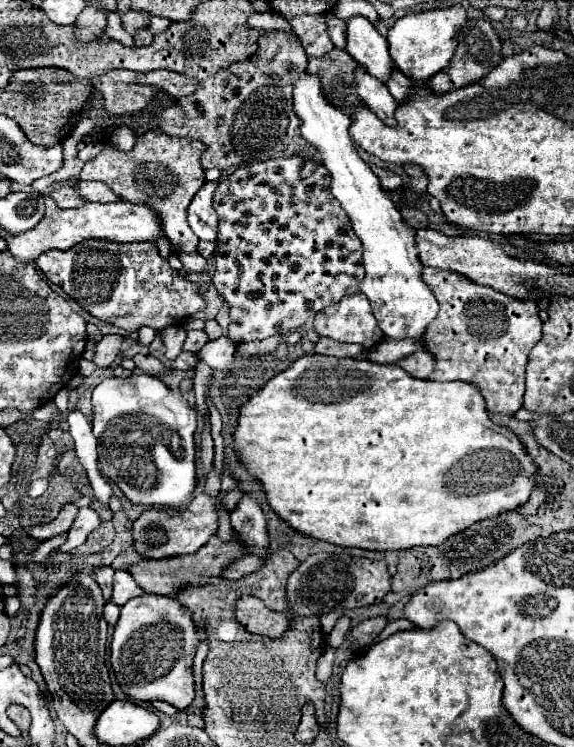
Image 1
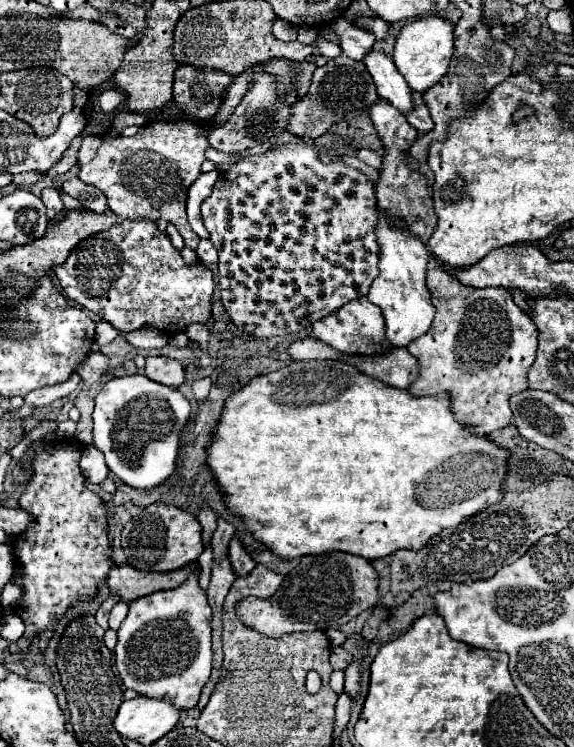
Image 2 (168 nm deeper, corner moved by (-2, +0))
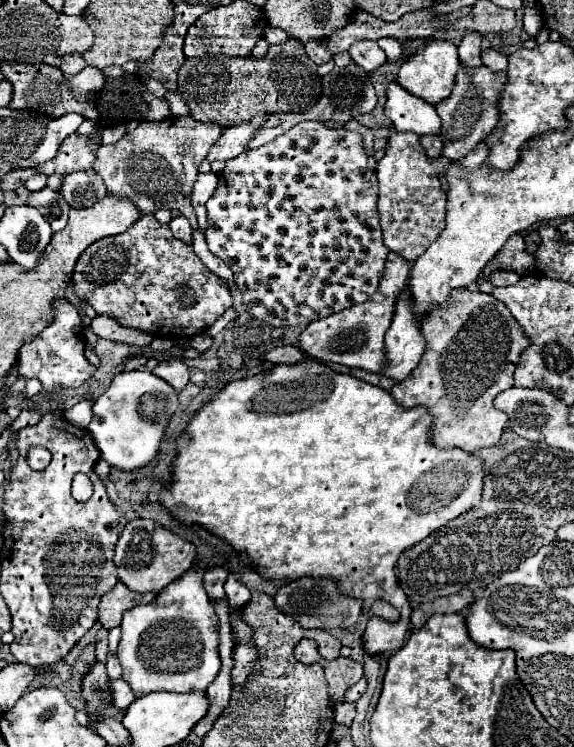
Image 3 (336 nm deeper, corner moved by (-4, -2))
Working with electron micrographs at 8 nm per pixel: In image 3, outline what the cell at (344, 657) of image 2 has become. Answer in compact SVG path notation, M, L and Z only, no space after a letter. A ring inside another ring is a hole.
M347 657L325 661L323 667L325 667L325 677L329 681L329 701L335 705L345 701L347 689L355 685L363 675L363 665Z

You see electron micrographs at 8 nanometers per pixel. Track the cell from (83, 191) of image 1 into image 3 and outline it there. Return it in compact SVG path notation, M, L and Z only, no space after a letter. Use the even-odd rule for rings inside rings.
M89 169L65 175L61 183L61 195L73 209L83 209L103 199L107 195L107 189L103 179L93 169Z

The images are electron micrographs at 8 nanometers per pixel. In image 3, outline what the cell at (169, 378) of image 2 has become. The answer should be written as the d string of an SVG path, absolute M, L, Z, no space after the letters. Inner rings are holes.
M171 359L171 361L161 361L155 369L155 375L165 379L173 389L183 389L189 383L189 367L183 361Z

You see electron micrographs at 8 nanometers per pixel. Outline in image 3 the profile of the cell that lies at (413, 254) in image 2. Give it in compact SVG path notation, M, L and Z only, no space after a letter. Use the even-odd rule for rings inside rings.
M405 289L395 305L393 323L385 333L387 365L383 373L395 379L395 383L401 383L403 377L407 377L407 373L411 373L417 367L423 351L425 351L425 341L421 335L421 327L411 311L409 289Z

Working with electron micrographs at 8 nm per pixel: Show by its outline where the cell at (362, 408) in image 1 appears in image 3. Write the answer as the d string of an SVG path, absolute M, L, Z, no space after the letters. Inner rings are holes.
M305 359L305 361L293 363L293 365L275 365L271 371L263 371L263 373L259 373L259 375L253 375L253 377L247 377L247 379L239 379L239 381L231 381L231 383L227 383L227 385L225 385L225 387L223 387L223 389L221 389L221 391L219 391L209 403L205 403L197 413L193 413L193 415L189 417L185 431L177 437L177 455L175 455L175 459L173 459L173 467L171 467L171 485L169 485L167 489L163 489L159 501L161 501L161 505L163 505L163 507L165 507L175 519L179 519L181 523L187 523L187 525L199 525L199 527L207 529L209 533L213 533L215 537L219 537L223 543L231 545L231 547L241 555L241 561L243 561L247 567L253 567L253 569L255 569L259 575L263 575L265 579L273 579L273 581L295 581L295 579L301 579L301 577L331 577L331 579L339 585L341 595L347 595L347 597L359 597L359 599L363 601L363 609L365 609L365 611L369 611L369 607L371 607L371 603L373 603L375 599L385 599L385 601L391 603L395 609L399 609L399 613L401 613L401 621L397 621L397 623L389 623L389 621L385 621L385 619L371 617L371 621L367 623L367 629L365 629L365 633L363 633L363 651L365 651L367 655L395 653L397 649L403 647L403 643L405 643L405 635L407 635L407 631L409 631L409 623L411 623L411 621L409 621L409 617L411 617L411 603L409 603L407 595L397 587L395 563L397 563L399 555L401 555L407 547L417 545L423 537L429 537L435 529L443 527L447 521L455 519L457 515L465 513L469 507L475 507L475 505L481 501L481 487L483 487L483 461L481 461L481 459L475 459L471 453L465 453L465 451L459 451L459 449L447 449L447 451L439 451L439 449L435 449L435 447L429 443L429 439L427 439L427 435L429 435L429 427L431 427L431 415L429 415L427 409L423 409L423 407L403 409L403 407L399 407L399 405L395 403L395 399L391 397L389 391L379 389L379 387L369 385L369 383L363 383L361 379L355 379L355 377L351 377L351 375L335 373L335 371L331 371L331 369L329 369L327 365L323 365L323 363L317 363L317 361L313 361L313 359Z

